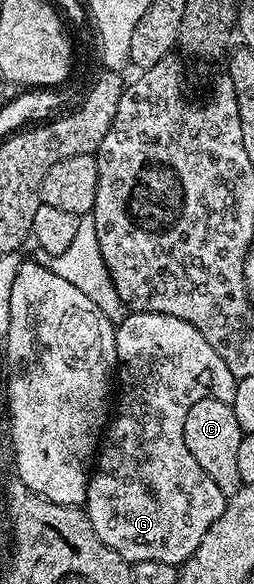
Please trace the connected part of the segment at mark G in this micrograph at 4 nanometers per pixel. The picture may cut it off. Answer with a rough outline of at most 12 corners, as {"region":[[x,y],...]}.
{"region":[[180,318],[115,327],[117,408],[84,511],[181,566],[228,499],[184,442],[238,381]]}

